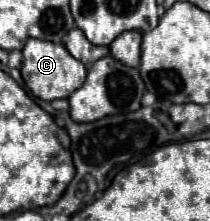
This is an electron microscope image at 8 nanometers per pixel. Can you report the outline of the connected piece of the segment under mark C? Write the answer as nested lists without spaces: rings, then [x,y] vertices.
[[[30,38],[26,42],[26,46],[22,48],[22,56],[24,56],[22,68],[20,68],[22,78],[28,86],[28,90],[44,102],[52,102],[52,100],[58,100],[58,98],[68,98],[86,80],[84,64],[78,62],[76,58],[72,58],[62,44]]]

